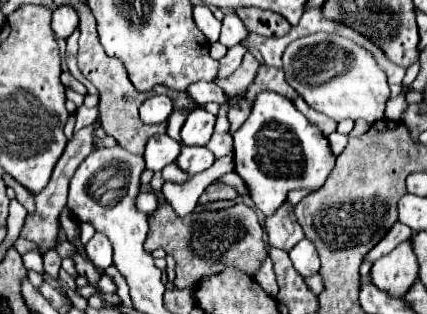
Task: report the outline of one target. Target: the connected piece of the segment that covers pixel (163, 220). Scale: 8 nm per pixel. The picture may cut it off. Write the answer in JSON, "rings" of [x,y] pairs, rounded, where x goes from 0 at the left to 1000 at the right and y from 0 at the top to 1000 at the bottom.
{"rings":[[[382,646],[349,697],[349,742],[335,780],[344,799],[386,793],[391,812],[410,818],[410,914],[452,914],[466,882],[504,876],[527,857],[560,857],[583,882],[597,882],[611,838],[630,812],[616,774],[616,729],[607,723],[607,691],[597,666],[574,646],[550,646],[532,666],[485,672],[461,659],[438,691],[415,691],[396,646]]]}

